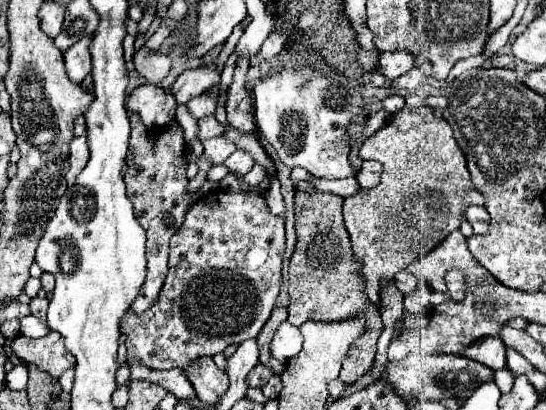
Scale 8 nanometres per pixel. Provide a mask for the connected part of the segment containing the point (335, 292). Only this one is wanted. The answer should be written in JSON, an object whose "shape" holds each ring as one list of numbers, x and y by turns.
{"shape":[[294,188,294,212,296,212,296,250,290,258,290,306,288,322,302,326,304,322,338,322,362,316,366,320,364,334,350,350,340,370,340,380,344,384,354,384,364,372,370,370,376,356,376,340,382,334,382,318,378,306,366,300,364,278,360,272,360,262,352,254,352,244,342,220,344,198,332,192,304,192]]}

